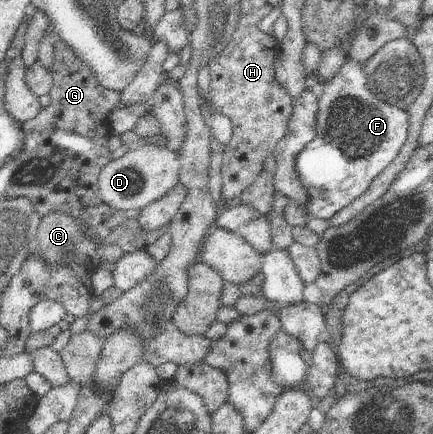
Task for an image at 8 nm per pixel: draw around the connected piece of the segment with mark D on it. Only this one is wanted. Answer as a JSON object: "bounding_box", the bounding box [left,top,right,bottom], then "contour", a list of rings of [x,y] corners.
{"bounding_box":[97,144,181,214],"contour":[[[148,144],[115,156],[100,171],[97,194],[102,202],[116,208],[120,214],[128,209],[143,210],[149,203],[166,195],[179,182],[181,157],[168,147]]]}

